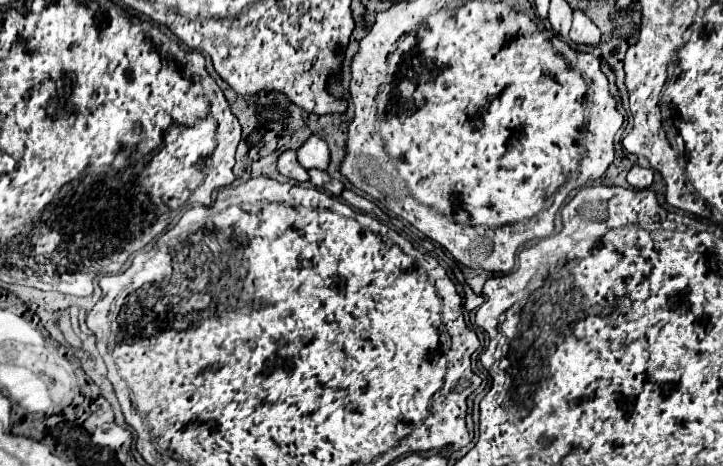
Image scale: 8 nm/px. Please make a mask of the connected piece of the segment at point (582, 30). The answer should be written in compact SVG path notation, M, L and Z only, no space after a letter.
M575 11L573 13L573 27L571 27L569 37L577 45L599 45L601 31L583 11Z

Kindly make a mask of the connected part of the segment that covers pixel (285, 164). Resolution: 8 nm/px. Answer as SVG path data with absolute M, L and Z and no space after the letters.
M285 151L277 161L277 169L279 169L281 175L285 175L289 179L295 179L299 183L307 183L309 181L309 173L299 165L295 151Z

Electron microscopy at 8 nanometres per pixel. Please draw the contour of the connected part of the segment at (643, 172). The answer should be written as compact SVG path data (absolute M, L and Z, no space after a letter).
M633 167L627 175L627 181L635 187L635 189L647 189L653 181L653 171L645 169L645 167Z

